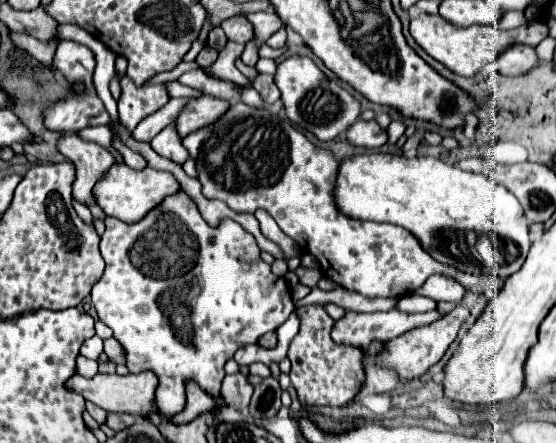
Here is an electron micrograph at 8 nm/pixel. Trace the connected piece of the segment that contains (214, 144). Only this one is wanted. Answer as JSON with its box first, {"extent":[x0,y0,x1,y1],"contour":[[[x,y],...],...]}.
{"extent":[183,102,485,298],"contour":[[[235,102],[229,106],[229,112],[221,116],[221,120],[215,120],[213,124],[207,124],[207,128],[199,128],[197,132],[191,132],[191,136],[183,136],[183,144],[197,164],[199,182],[203,186],[201,192],[205,198],[223,200],[235,212],[253,214],[257,208],[267,210],[275,218],[279,228],[291,240],[295,240],[301,252],[307,252],[317,258],[323,276],[331,278],[335,284],[351,292],[359,292],[367,298],[405,296],[421,288],[423,282],[437,272],[453,276],[471,292],[485,292],[479,286],[479,276],[457,272],[455,268],[449,268],[433,260],[421,248],[419,240],[405,228],[379,224],[379,222],[359,222],[343,216],[335,208],[335,200],[331,194],[339,162],[327,150],[313,146],[299,130],[295,130],[289,124],[289,120],[279,118],[269,108],[253,108],[243,102]]]}

